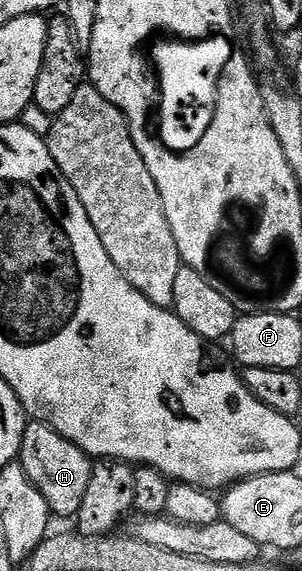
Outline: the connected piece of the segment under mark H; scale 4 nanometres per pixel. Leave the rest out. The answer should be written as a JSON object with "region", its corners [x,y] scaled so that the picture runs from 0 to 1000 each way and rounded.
{"region":[[[99,739],[79,753],[79,774],[60,806],[119,858],[146,865],[146,879],[159,879],[182,905],[255,905],[265,879],[278,879],[278,865],[291,860],[291,837],[305,837],[305,806],[275,785],[212,767],[212,760],[189,757],[169,743]]]}

